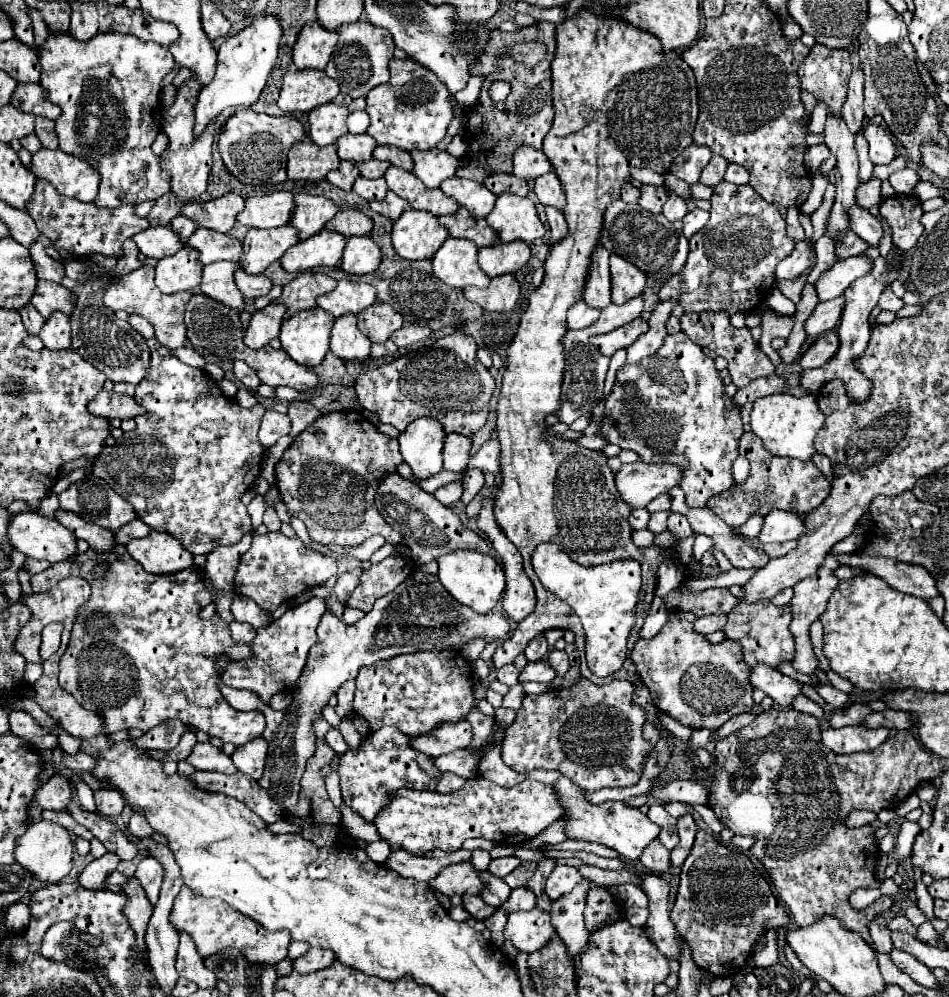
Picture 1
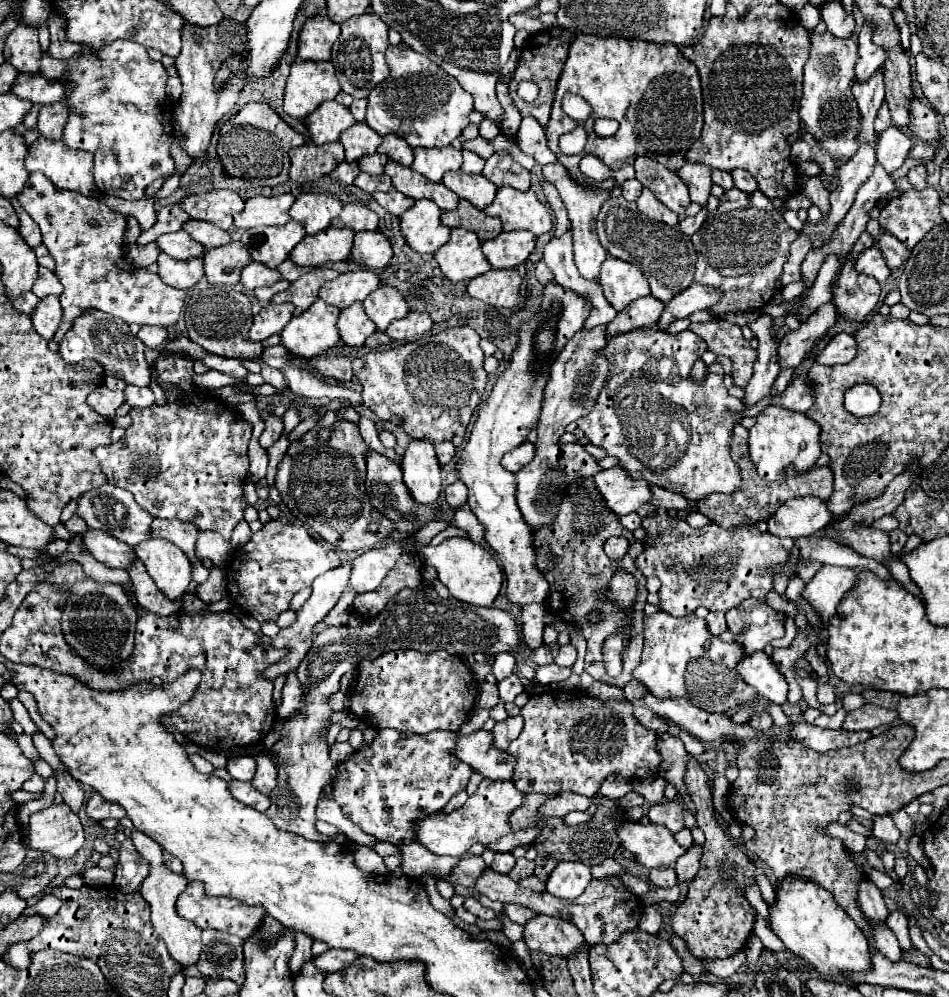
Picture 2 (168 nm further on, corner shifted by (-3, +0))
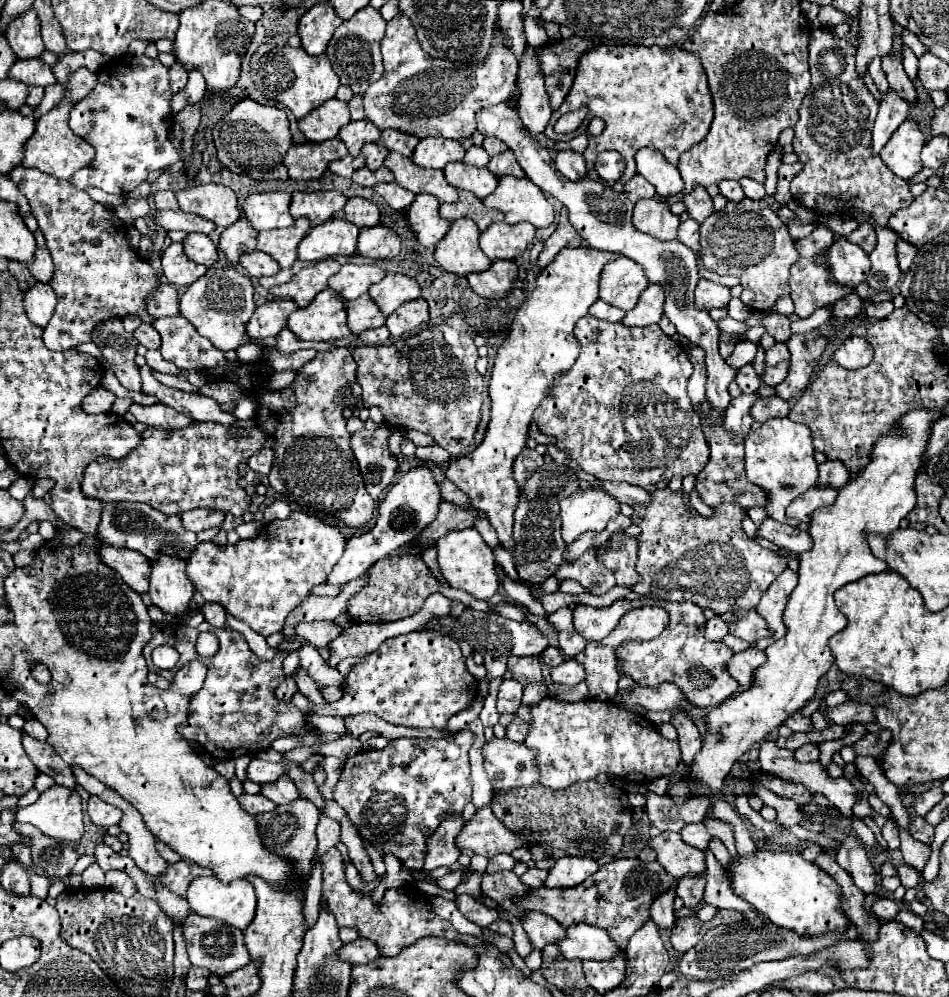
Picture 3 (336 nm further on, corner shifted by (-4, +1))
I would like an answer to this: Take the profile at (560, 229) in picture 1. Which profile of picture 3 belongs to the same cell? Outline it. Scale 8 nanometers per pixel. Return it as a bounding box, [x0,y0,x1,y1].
[590,300,624,322]

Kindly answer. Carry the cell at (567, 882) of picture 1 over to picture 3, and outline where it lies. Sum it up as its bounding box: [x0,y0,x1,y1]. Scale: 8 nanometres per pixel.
[544,856,598,888]

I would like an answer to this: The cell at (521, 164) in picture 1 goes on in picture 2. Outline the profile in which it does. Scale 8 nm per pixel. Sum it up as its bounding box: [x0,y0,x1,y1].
[517,117,557,165]

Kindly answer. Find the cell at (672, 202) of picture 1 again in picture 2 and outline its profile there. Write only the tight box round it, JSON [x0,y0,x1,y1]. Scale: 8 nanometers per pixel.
[633,157,691,215]

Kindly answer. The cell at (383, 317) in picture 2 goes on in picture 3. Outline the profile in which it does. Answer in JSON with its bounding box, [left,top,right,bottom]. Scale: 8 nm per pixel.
[368,272,420,316]

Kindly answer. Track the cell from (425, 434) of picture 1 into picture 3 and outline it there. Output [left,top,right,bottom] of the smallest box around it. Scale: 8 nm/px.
[328,468,442,584]

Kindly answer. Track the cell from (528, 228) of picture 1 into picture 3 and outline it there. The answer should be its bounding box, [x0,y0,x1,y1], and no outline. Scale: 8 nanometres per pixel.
[484,176,554,228]

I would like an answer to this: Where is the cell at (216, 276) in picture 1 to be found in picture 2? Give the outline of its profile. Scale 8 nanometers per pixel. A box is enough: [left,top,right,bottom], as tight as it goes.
[205,241,249,285]

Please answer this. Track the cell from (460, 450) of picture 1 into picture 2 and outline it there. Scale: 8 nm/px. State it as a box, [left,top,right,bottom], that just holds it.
[435,441,457,465]

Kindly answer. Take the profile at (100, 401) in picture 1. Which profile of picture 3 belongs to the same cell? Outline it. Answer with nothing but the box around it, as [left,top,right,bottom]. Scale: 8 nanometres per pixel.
[82,388,116,414]

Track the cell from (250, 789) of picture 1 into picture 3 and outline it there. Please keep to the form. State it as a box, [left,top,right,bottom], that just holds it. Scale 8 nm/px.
[238,794,276,816]

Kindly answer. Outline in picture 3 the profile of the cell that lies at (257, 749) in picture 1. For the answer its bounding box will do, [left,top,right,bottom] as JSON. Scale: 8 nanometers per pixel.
[262,776,300,804]

